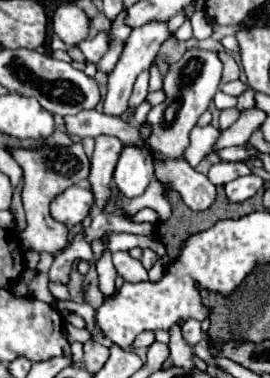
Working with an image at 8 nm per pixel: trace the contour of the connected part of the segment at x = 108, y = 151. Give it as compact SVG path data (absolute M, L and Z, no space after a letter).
M98 136L92 154L92 172L88 176L90 190L96 198L96 208L102 212L112 200L114 168L122 150L122 142L116 136Z

